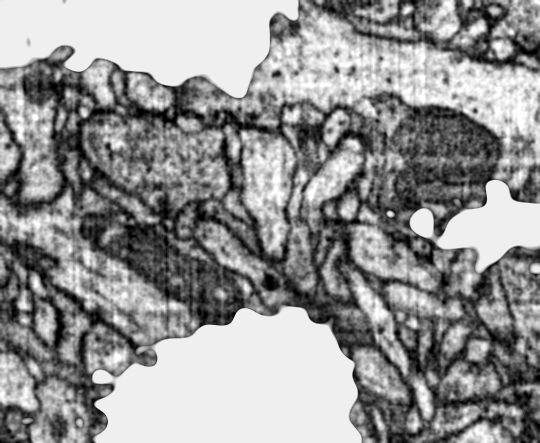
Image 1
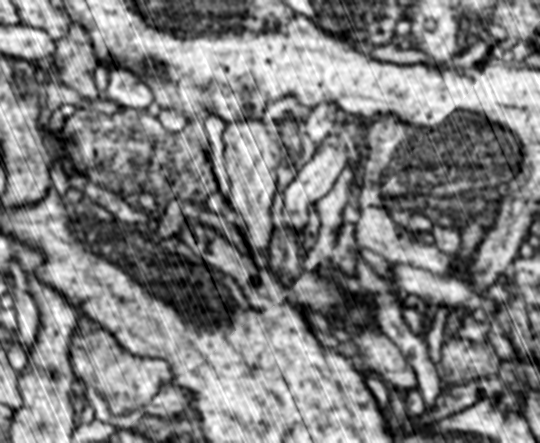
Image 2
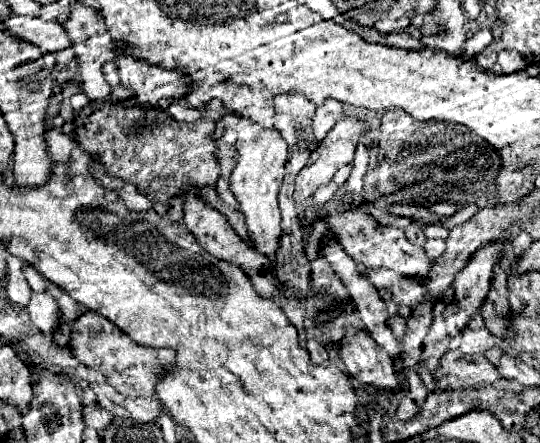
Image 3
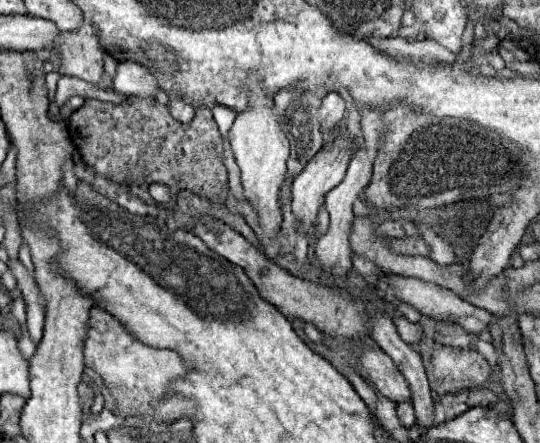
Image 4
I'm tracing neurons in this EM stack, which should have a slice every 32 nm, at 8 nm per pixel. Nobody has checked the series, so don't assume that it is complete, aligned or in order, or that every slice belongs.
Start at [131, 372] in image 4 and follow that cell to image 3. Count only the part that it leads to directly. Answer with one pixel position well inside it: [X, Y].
[134, 370]

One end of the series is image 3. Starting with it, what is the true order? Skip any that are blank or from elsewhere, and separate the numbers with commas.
3, 1, 2, 4

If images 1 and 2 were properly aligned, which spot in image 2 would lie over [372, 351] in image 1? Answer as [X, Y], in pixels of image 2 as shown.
[374, 331]

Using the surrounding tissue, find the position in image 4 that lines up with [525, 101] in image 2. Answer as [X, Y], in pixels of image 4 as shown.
[516, 110]

